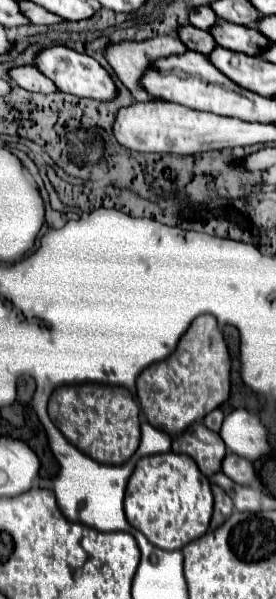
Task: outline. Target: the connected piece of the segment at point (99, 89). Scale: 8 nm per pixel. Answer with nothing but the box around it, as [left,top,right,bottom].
[34,46,116,100]

